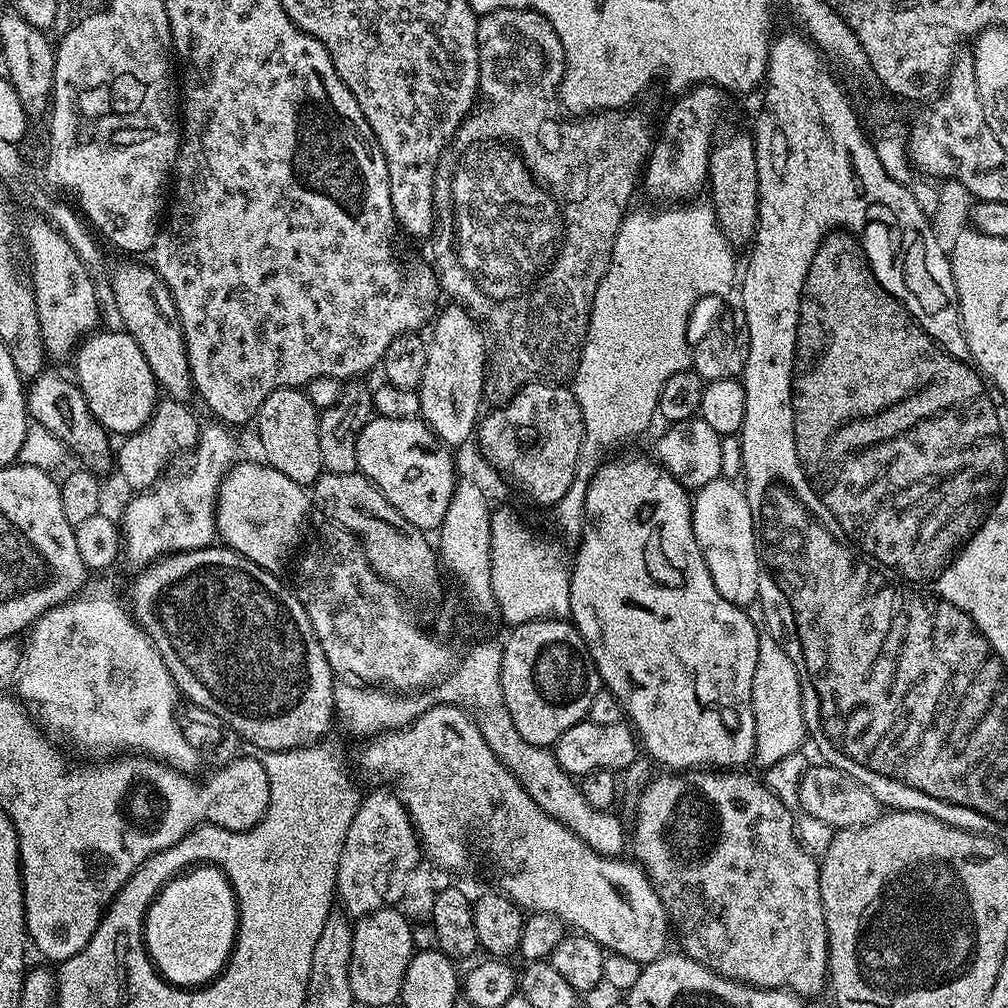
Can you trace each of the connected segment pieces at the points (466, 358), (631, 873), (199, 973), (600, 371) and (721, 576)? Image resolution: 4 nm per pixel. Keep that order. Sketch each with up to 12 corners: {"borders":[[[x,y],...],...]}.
{"borders":[[[452,302],[428,340],[420,416],[441,444],[473,439],[490,348]],[[433,703],[365,739],[423,855],[642,966],[668,911]],[[184,856],[145,905],[141,945],[169,987],[231,969],[242,902]],[[711,203],[629,211],[570,387],[568,508],[738,284]],[[721,478],[692,500],[718,592],[753,605],[760,550],[743,487]]]}

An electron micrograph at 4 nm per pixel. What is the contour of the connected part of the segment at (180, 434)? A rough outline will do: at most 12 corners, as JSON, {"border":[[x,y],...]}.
{"border":[[161,399],[146,426],[119,441],[114,468],[152,487],[202,424],[183,400]]}

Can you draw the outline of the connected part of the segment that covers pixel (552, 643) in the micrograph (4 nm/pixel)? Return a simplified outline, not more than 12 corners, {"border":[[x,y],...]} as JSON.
{"border":[[567,619],[515,625],[502,698],[539,748],[602,687]]}

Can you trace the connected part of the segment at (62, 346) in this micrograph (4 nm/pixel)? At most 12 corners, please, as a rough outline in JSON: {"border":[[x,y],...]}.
{"border":[[43,218],[23,229],[45,353],[101,323],[97,281]]}

